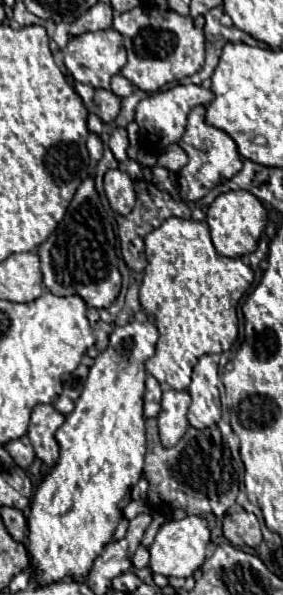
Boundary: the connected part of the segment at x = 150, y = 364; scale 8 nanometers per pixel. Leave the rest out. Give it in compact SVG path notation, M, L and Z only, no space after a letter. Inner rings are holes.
M168 218L160 228L152 230L144 238L148 266L144 270L144 280L140 286L140 304L146 314L156 318L160 340L156 344L156 354L146 362L146 370L162 384L174 390L186 390L190 386L190 374L194 364L204 354L228 352L238 336L236 308L240 298L252 286L252 270L240 258L220 256L210 240L210 228L202 222Z

